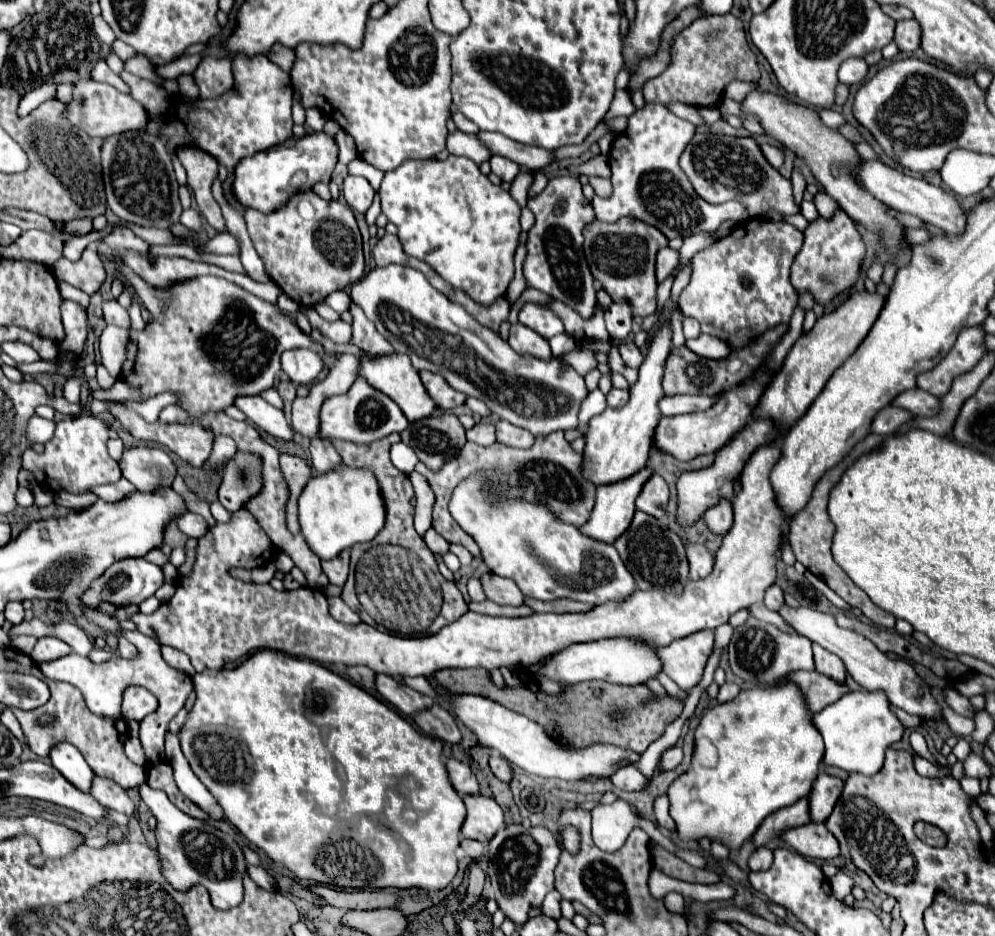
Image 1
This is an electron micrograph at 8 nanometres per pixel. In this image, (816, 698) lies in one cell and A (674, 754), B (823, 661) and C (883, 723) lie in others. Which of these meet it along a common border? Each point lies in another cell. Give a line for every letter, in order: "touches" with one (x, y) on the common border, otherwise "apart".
A: apart
B: touches (828, 676)
C: touches (832, 703)

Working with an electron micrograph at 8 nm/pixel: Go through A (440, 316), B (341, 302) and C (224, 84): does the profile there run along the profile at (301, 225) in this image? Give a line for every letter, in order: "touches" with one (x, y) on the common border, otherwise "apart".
A: touches (357, 281)
B: touches (333, 291)
C: apart

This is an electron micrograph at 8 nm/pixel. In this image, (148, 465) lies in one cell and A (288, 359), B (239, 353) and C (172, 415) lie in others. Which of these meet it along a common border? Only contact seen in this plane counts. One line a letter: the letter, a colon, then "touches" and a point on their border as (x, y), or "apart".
A: apart
B: touches (158, 445)
C: apart

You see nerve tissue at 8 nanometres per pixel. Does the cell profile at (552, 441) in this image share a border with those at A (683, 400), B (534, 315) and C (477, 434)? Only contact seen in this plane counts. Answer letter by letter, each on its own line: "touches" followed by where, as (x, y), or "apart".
A: apart
B: apart
C: touches (480, 444)

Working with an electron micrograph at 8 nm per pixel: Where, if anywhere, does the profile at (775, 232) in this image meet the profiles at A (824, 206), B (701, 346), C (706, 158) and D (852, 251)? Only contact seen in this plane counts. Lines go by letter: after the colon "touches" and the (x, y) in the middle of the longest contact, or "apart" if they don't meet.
A: apart
B: touches (718, 339)
C: touches (756, 216)
D: touches (792, 264)

